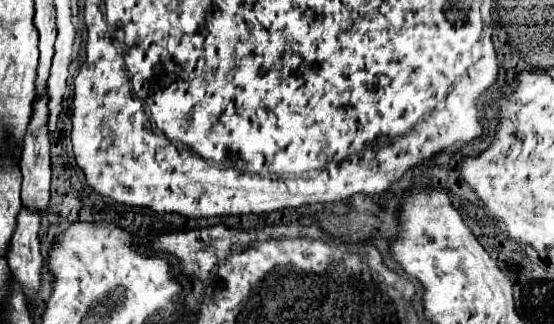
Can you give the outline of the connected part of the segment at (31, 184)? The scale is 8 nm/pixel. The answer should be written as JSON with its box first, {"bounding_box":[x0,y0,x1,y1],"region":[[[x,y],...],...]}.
{"bounding_box":[20,92,50,210],"region":[[[48,92],[40,94],[32,102],[32,116],[24,134],[24,148],[20,154],[22,182],[22,204],[38,210],[46,210],[50,202],[50,132],[48,132]]]}

